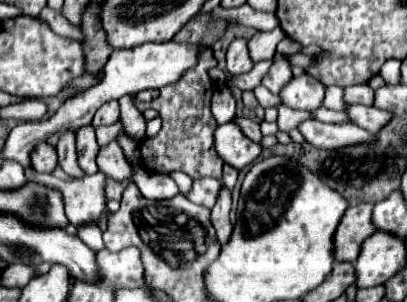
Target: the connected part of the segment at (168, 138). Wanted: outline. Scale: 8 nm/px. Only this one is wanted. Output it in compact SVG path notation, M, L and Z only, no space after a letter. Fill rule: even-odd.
M202 46L196 66L186 70L178 82L164 86L160 90L158 100L146 104L146 102L138 102L132 96L138 110L154 108L162 118L162 132L158 136L144 138L140 142L140 152L148 170L162 172L162 174L170 170L182 170L190 178L200 178L200 176L212 176L218 180L222 178L222 158L214 150L214 130L218 128L218 124L210 112L210 98L212 98L210 94L214 90L214 82L208 70L216 66L218 60L212 48Z

